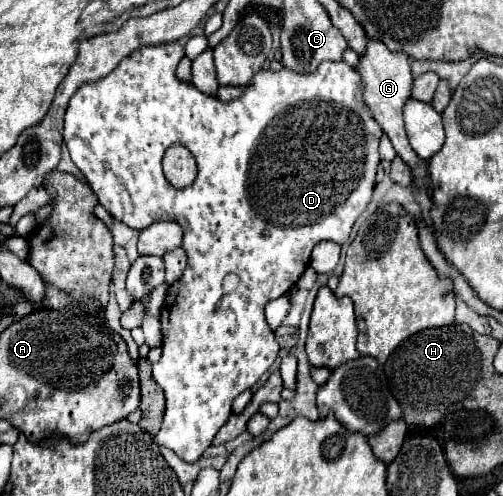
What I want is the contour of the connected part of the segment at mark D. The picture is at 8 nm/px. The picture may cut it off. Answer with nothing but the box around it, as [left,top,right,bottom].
[63,42,383,462]

